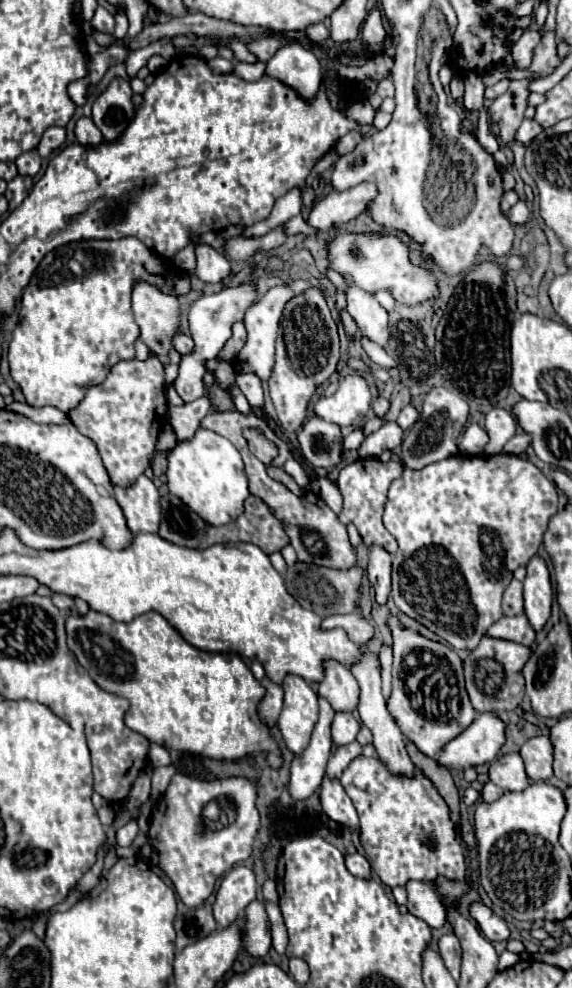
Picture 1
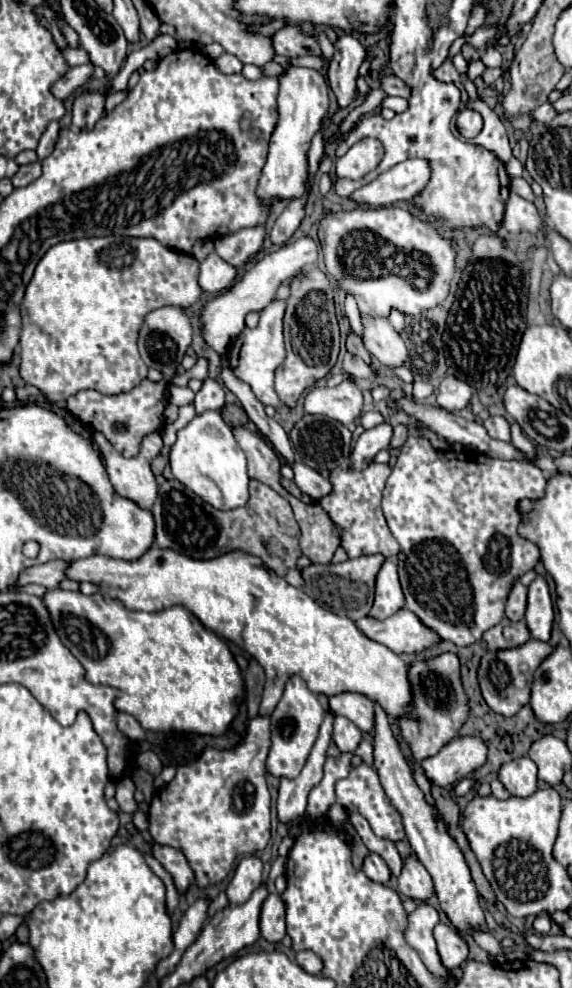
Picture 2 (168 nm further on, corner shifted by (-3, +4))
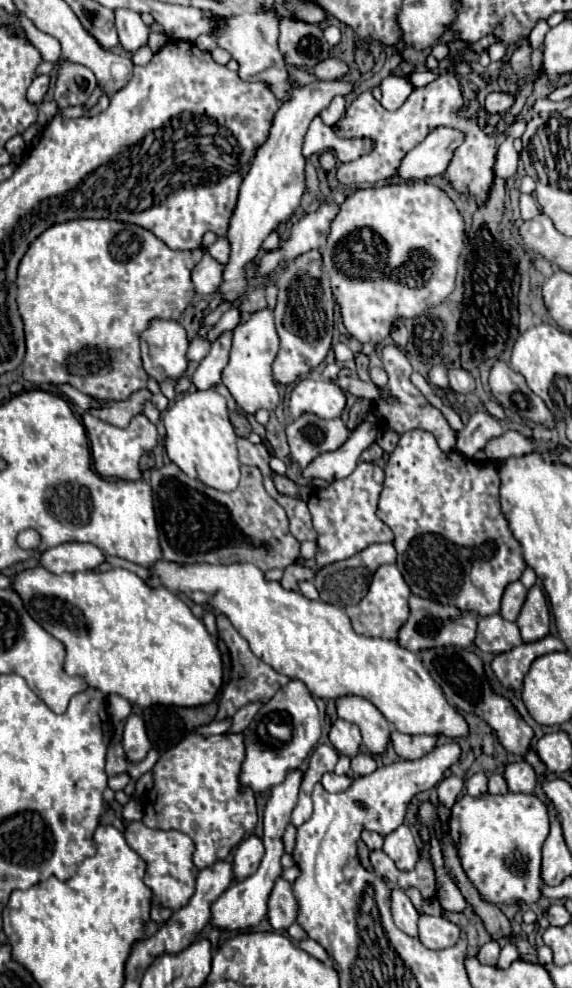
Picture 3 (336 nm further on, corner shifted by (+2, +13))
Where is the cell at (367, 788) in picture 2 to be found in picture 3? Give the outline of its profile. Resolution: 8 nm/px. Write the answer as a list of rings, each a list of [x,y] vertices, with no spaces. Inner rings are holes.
[[[329,772],[329,774],[325,774],[323,776],[323,780],[321,780],[321,784],[323,784],[323,788],[327,790],[327,792],[345,792],[345,788],[349,788],[349,784],[353,784],[353,776],[351,774],[335,774],[335,772]]]

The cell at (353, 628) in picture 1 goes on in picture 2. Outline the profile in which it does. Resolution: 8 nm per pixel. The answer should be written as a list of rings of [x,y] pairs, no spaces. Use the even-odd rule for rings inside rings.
[[[400,609],[396,615],[384,621],[364,617],[362,621],[356,621],[356,625],[366,637],[386,645],[394,653],[422,653],[442,641],[440,635],[426,627],[410,609]]]

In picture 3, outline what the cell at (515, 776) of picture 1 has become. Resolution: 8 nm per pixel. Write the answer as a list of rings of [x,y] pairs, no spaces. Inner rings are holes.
[[[517,760],[517,762],[509,762],[505,766],[505,782],[509,786],[511,792],[525,792],[531,794],[535,784],[537,784],[537,774],[533,770],[533,766],[527,760]]]

